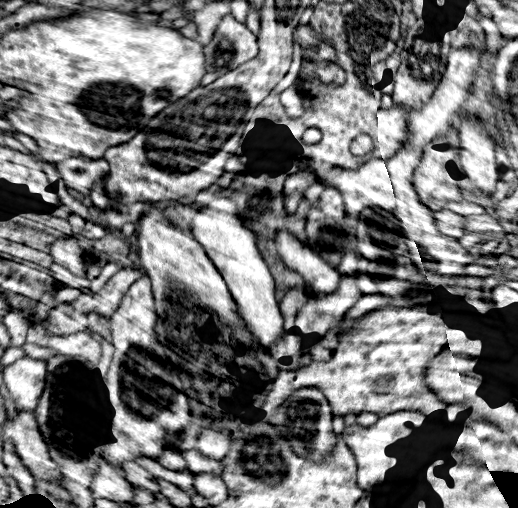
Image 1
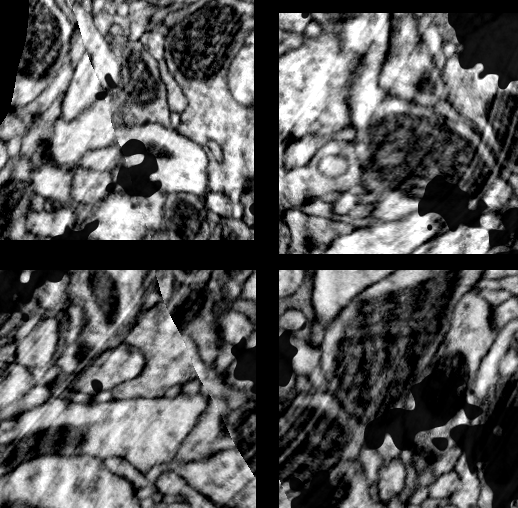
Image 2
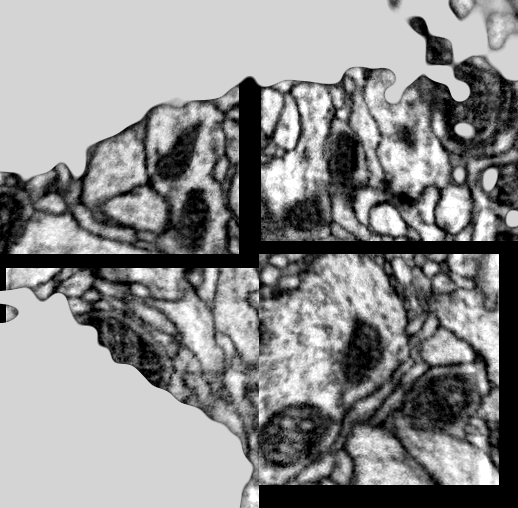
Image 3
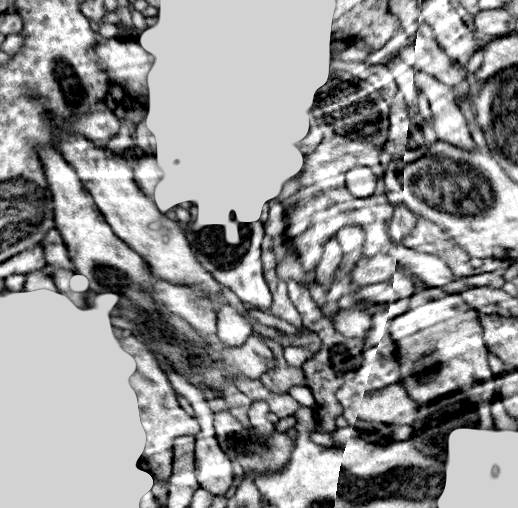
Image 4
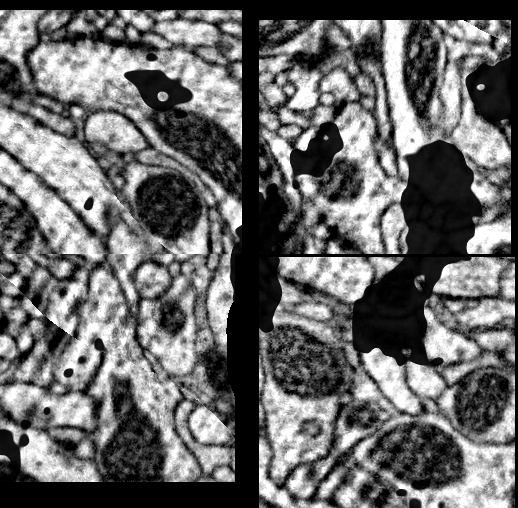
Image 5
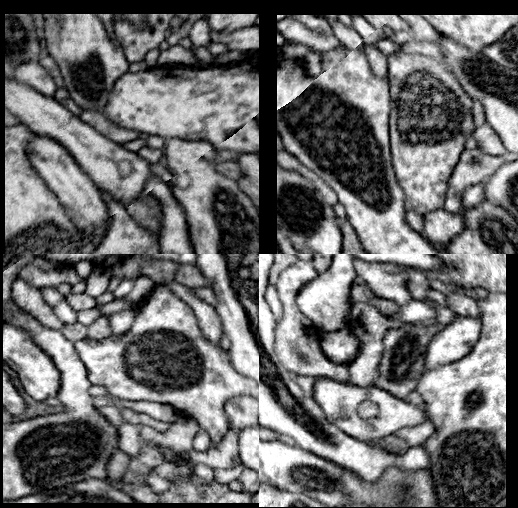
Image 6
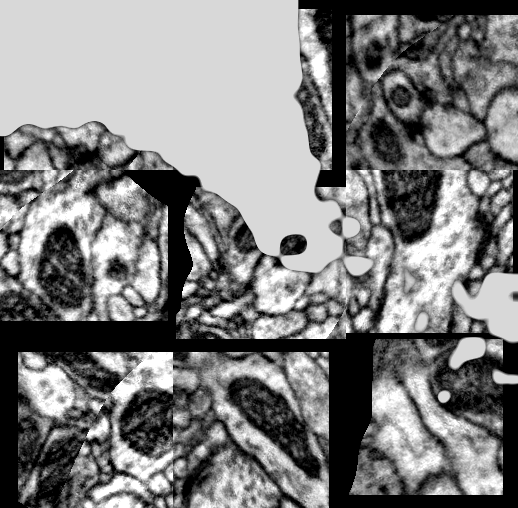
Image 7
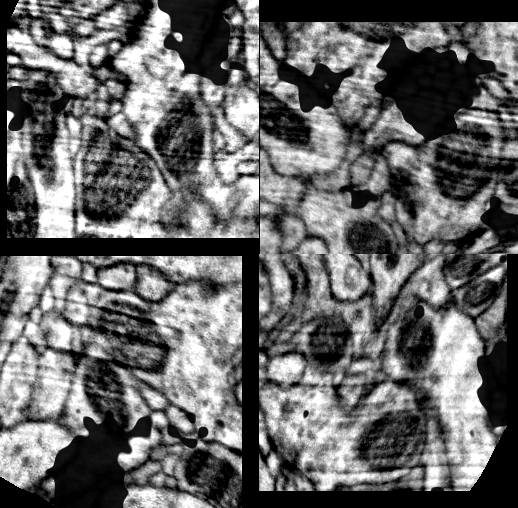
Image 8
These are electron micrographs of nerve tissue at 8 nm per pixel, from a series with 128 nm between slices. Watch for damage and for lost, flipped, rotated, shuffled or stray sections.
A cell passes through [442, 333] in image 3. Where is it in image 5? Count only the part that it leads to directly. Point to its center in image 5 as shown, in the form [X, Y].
[109, 128]

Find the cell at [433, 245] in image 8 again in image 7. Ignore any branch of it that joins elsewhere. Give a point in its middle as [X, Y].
[318, 312]

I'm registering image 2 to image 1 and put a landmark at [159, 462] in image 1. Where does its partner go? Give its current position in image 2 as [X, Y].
[427, 465]

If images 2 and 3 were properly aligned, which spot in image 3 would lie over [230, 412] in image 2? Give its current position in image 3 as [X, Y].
[43, 206]

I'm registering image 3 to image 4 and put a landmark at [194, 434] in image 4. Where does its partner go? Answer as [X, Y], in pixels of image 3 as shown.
[444, 171]

